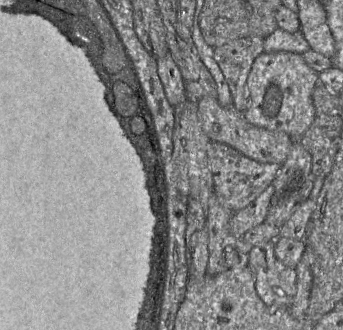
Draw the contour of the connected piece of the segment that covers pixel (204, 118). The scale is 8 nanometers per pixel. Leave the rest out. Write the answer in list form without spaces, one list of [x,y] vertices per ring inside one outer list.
[[[203,97],[200,99],[198,113],[203,131],[211,141],[226,144],[257,162],[282,165],[291,150],[292,137],[288,134],[249,123],[244,117],[244,113],[237,111],[233,106],[221,106],[217,98]]]

